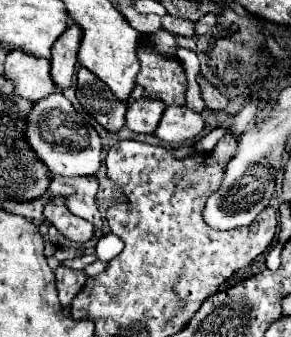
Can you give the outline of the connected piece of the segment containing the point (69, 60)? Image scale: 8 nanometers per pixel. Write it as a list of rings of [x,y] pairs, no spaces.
[[[72,23],[52,47],[52,75],[56,77],[56,83],[60,83],[62,89],[70,87],[72,83],[80,41],[82,41],[82,29],[76,23]]]

